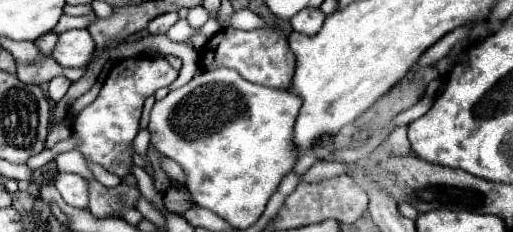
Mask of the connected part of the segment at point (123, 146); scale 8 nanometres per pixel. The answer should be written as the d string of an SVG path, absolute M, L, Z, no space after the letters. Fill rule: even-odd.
M140 56L138 60L136 58L118 60L114 68L108 72L108 78L98 98L74 118L76 124L72 122L72 138L76 140L76 150L88 160L104 165L108 172L120 178L128 176L134 166L132 142L140 130L142 106L148 96L152 96L158 88L170 86L176 78L178 78L178 70L174 70L166 62L166 58L152 60L150 56ZM86 114L90 114L90 118L86 118Z

